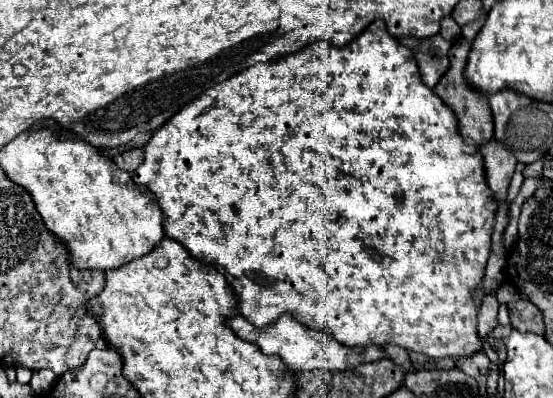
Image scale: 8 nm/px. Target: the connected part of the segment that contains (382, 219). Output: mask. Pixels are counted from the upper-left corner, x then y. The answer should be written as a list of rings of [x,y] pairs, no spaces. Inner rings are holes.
[[[382,20],[372,22],[358,38],[354,38],[350,44],[346,44],[342,48],[334,48],[328,42],[312,42],[304,50],[300,50],[296,54],[290,54],[290,58],[280,58],[280,62],[272,62],[272,66],[268,66],[268,64],[252,66],[252,68],[228,78],[228,82],[222,82],[220,86],[214,86],[212,90],[206,90],[200,98],[196,98],[188,106],[184,106],[184,110],[180,110],[160,130],[156,130],[156,134],[152,136],[148,146],[144,146],[144,162],[138,166],[136,174],[132,174],[132,180],[138,186],[144,186],[144,188],[148,188],[150,192],[156,194],[158,204],[160,204],[164,216],[166,216],[166,224],[164,224],[166,236],[170,236],[172,240],[180,242],[196,260],[200,260],[204,264],[212,264],[216,268],[220,266],[218,270],[224,272],[224,276],[230,282],[234,294],[238,296],[238,312],[248,322],[252,322],[258,328],[274,324],[282,314],[290,314],[300,324],[304,324],[308,328],[314,328],[314,330],[328,332],[338,342],[342,342],[344,346],[350,346],[350,348],[354,348],[354,346],[370,346],[370,344],[378,344],[378,346],[394,344],[394,346],[400,346],[400,348],[406,348],[406,350],[412,350],[412,352],[420,352],[420,354],[426,354],[426,356],[432,356],[432,358],[472,356],[474,352],[482,350],[482,340],[476,334],[478,308],[476,308],[476,302],[474,302],[474,290],[478,288],[478,284],[484,278],[484,270],[486,270],[486,262],[488,262],[488,254],[490,254],[490,236],[492,236],[492,228],[494,228],[494,222],[496,222],[496,208],[498,208],[496,202],[494,202],[494,196],[492,196],[492,192],[490,192],[490,188],[486,184],[484,158],[482,158],[478,146],[472,144],[468,138],[464,138],[460,134],[458,120],[456,120],[454,112],[448,110],[448,106],[434,94],[432,88],[422,84],[420,70],[418,70],[418,64],[412,58],[412,52],[408,48],[404,48],[394,36],[388,34],[386,24]]]

